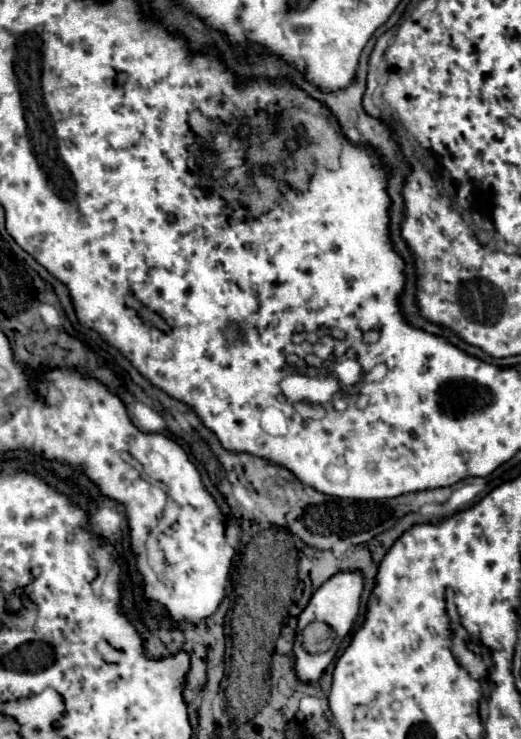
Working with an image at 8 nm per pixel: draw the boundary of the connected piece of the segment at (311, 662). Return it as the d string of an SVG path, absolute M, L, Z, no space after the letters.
M296 639L293 646L296 658L296 674L302 682L312 682L322 676L326 666L332 662L336 656L336 649L331 648L325 653L312 655L302 647L302 639Z

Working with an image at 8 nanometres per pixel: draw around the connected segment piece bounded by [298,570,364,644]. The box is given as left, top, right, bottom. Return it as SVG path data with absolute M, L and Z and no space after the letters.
M360 570L339 572L318 588L316 594L312 594L310 604L306 606L306 610L298 618L298 630L304 630L310 622L316 622L316 620L326 622L326 624L330 624L334 628L337 636L334 642L339 644L352 630L352 626L354 626L354 622L358 618L362 592L364 592L364 576L362 576Z

